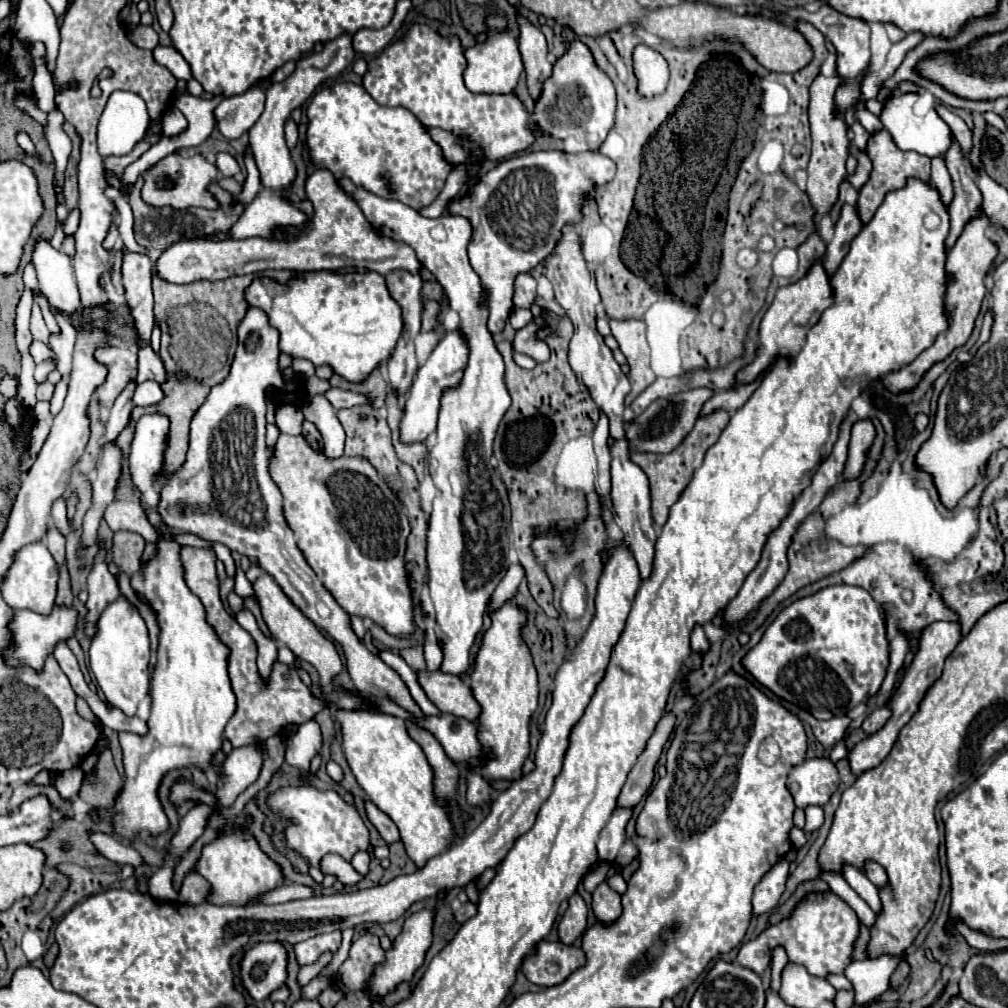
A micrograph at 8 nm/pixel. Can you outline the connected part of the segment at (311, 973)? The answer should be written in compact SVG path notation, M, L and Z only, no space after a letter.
M326 952L326 954L320 956L319 960L317 960L314 964L302 967L297 976L298 984L300 986L307 985L325 966L328 965L328 963L332 960L332 957L332 953Z

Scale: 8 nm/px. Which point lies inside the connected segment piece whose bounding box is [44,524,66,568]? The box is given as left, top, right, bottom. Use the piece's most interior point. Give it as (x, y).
(54, 541)

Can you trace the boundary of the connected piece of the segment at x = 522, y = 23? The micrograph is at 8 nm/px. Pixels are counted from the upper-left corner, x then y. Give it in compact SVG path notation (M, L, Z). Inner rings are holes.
M518 14L518 42L520 42L520 54L524 60L524 70L528 76L528 90L532 98L536 100L540 96L540 84L550 76L552 64L548 60L548 50L546 50L546 38L536 28L526 16Z

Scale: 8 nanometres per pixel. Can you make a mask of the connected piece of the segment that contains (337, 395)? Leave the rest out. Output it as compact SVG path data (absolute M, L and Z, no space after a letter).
M330 388L324 392L324 398L330 400L330 404L340 410L340 408L350 408L350 406L356 406L356 404L370 404L366 396L362 394L354 394L354 392L348 392L348 390L338 390L338 388Z

